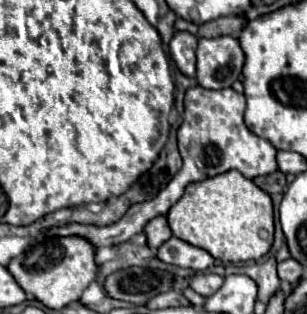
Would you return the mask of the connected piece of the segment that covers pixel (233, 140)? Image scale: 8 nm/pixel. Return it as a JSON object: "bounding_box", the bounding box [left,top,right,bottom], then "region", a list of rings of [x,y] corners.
{"bounding_box":[47,87,277,247],"region":[[[191,87],[185,93],[185,115],[183,123],[177,131],[179,139],[179,153],[183,155],[183,167],[181,171],[169,181],[169,185],[151,201],[131,205],[125,217],[109,227],[95,227],[95,225],[81,225],[81,223],[69,223],[61,227],[49,227],[47,235],[55,237],[69,237],[69,235],[79,235],[87,239],[93,247],[109,247],[109,245],[121,245],[141,233],[145,225],[157,217],[163,215],[171,209],[173,203],[177,203],[185,191],[185,187],[191,181],[203,181],[205,177],[215,177],[219,173],[239,169],[247,179],[259,177],[259,175],[269,175],[277,171],[277,149],[267,141],[259,139],[253,135],[245,123],[243,123],[243,113],[245,113],[245,95],[229,89],[203,89],[203,87]]]}

